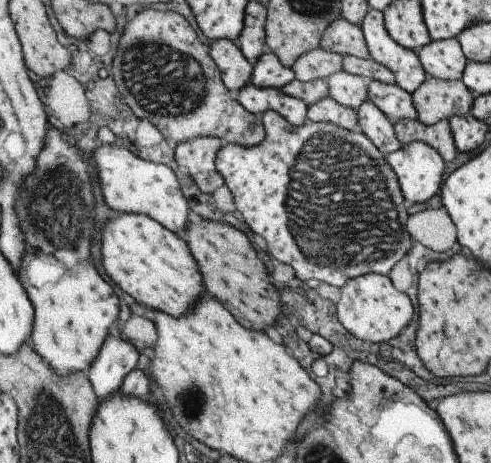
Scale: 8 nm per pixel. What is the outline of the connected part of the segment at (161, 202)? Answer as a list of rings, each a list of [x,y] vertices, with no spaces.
[[[116,143],[100,144],[95,151],[87,152],[88,154],[96,163],[100,187],[108,207],[118,213],[144,214],[167,230],[182,236],[184,228],[190,222],[190,206],[182,194],[176,174],[168,166],[142,160],[136,153]]]

